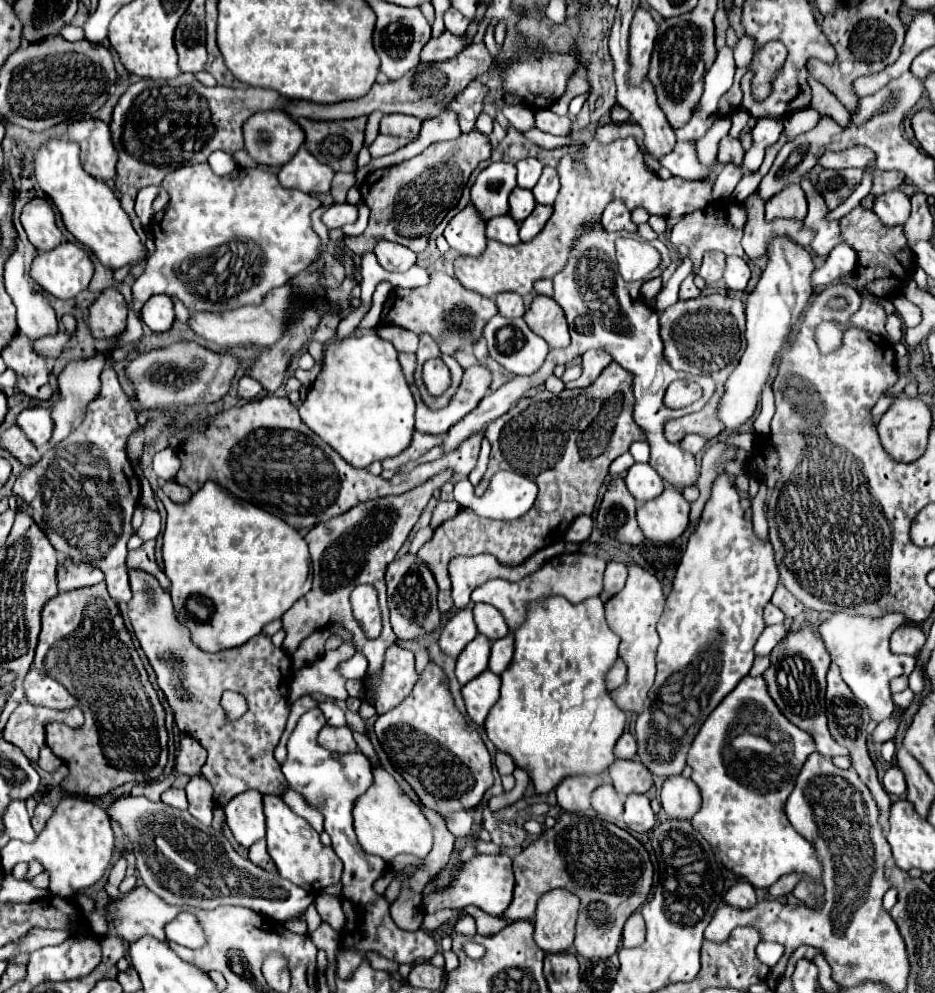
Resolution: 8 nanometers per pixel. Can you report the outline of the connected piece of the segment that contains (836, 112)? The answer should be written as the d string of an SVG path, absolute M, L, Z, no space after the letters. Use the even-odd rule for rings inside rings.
M809 77L809 85L813 89L813 101L811 107L817 109L821 115L829 113L831 119L835 119L837 123L841 123L843 127L849 127L849 111L845 111L845 107L841 107L839 99L819 81L815 81L813 77Z

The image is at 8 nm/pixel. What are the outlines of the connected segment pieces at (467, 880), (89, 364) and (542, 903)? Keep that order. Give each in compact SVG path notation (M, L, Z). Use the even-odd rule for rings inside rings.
M503 853L475 855L473 859L457 867L457 871L453 873L453 881L447 887L425 895L421 905L425 913L435 913L439 909L463 909L467 905L475 905L489 915L501 917L513 899L513 885L515 885L513 869L511 869L511 859L507 855Z
M97 355L93 359L87 359L87 361L71 361L63 373L59 375L59 397L61 401L55 401L53 403L53 421L55 421L55 429L53 429L53 437L51 437L51 443L57 443L61 439L65 439L71 431L73 431L73 425L83 419L83 413L85 413L85 407L87 403L99 393L99 373L105 365L105 355Z
M565 889L545 893L537 903L535 943L547 953L567 951L573 945L579 899Z

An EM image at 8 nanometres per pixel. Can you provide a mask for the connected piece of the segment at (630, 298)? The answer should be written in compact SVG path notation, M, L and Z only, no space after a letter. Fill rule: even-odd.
M585 229L585 235L579 239L577 247L569 255L569 263L565 271L557 273L553 277L553 289L555 295L553 299L563 307L567 315L567 323L571 329L571 345L565 349L551 349L543 367L529 377L513 377L509 383L505 383L501 389L487 393L481 403L465 415L461 421L457 421L445 435L443 441L443 451L455 451L461 441L469 439L469 435L485 433L487 425L501 415L505 415L525 393L527 389L539 387L551 377L553 369L557 365L565 365L573 361L575 357L581 357L587 349L605 349L615 363L619 363L623 369L627 369L633 375L633 395L635 395L635 405L633 405L633 415L635 423L645 431L647 441L651 445L651 459L649 465L673 487L683 489L687 485L695 485L697 481L697 469L695 469L695 457L693 453L687 453L679 443L671 443L665 439L665 423L669 419L677 419L695 411L701 411L703 405L713 397L715 393L715 381L705 377L697 377L697 383L703 387L703 397L683 409L667 409L663 405L663 395L669 383L675 379L683 381L695 381L693 375L685 371L673 371L669 363L663 357L663 341L659 335L659 313L645 303L641 303L639 287L631 287L625 283L617 271L617 261L615 261L615 239L619 233L607 233L603 229Z

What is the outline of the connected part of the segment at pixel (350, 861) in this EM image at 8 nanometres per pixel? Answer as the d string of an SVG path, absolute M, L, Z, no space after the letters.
M311 709L301 715L297 727L293 729L289 741L287 741L287 759L283 763L283 775L287 777L291 789L301 793L309 805L317 807L325 817L325 831L331 835L333 851L343 861L343 911L347 917L347 923L343 927L343 933L339 935L339 941L347 945L349 949L337 955L337 975L349 977L355 967L361 963L365 951L375 951L395 963L423 963L429 961L437 953L435 939L425 931L403 931L395 925L395 921L389 915L389 903L383 895L377 895L371 885L383 875L387 869L387 863L375 855L369 855L361 851L361 845L357 843L355 831L353 831L353 803L371 787L373 773L367 757L361 751L337 755L327 751L317 743L319 731L327 725L321 709Z

